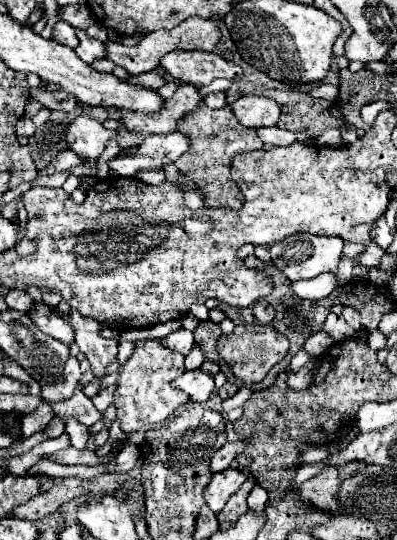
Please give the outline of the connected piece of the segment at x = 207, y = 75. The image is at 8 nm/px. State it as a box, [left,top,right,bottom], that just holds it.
[159,50,239,88]

